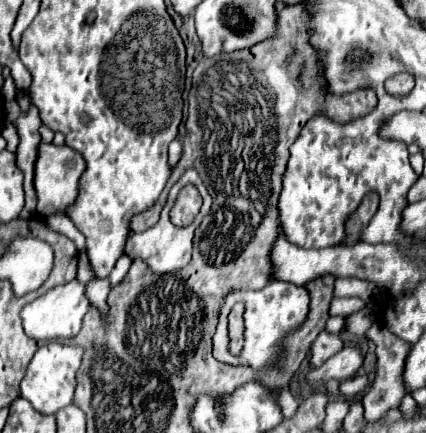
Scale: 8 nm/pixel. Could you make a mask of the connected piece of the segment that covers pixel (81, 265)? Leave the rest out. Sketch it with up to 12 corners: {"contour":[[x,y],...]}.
{"contour":[[80,254],[76,279],[88,283],[95,278],[86,254]]}

